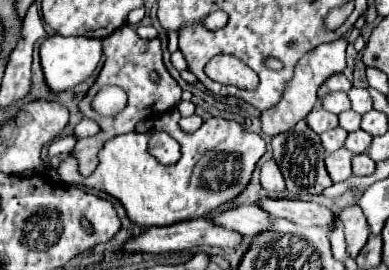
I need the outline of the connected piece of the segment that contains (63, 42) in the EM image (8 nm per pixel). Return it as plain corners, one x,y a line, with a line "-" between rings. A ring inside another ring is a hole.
50,36
48,40
42,42
40,46
40,60
42,60
42,70
44,70
44,78
46,84
56,90
62,92
66,88
72,88
76,84
80,84
82,80
86,80
98,66
102,56
102,42
98,38
72,38
72,36

